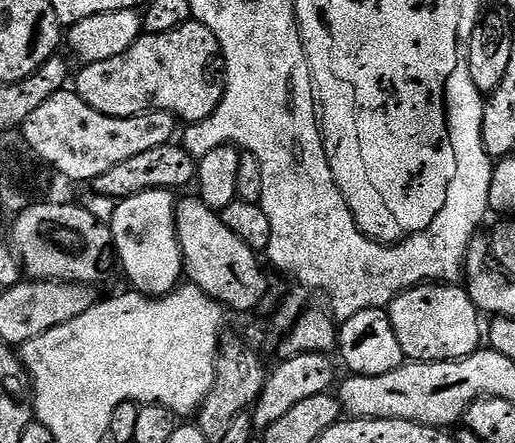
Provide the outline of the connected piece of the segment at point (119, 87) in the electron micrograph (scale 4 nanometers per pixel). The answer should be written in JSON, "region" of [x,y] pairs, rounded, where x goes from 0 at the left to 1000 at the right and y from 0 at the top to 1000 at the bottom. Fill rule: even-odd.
{"region":[[[377,47],[351,56],[328,74],[303,79],[280,74],[258,104],[243,111],[243,120],[212,129],[212,138],[171,142],[155,153],[142,178],[146,212],[157,217],[165,237],[188,246],[188,255],[204,255],[229,269],[305,248],[326,251],[342,271],[355,275],[357,269],[357,280],[369,282],[404,269],[433,223],[437,185],[433,113],[416,74],[398,56]]]}

